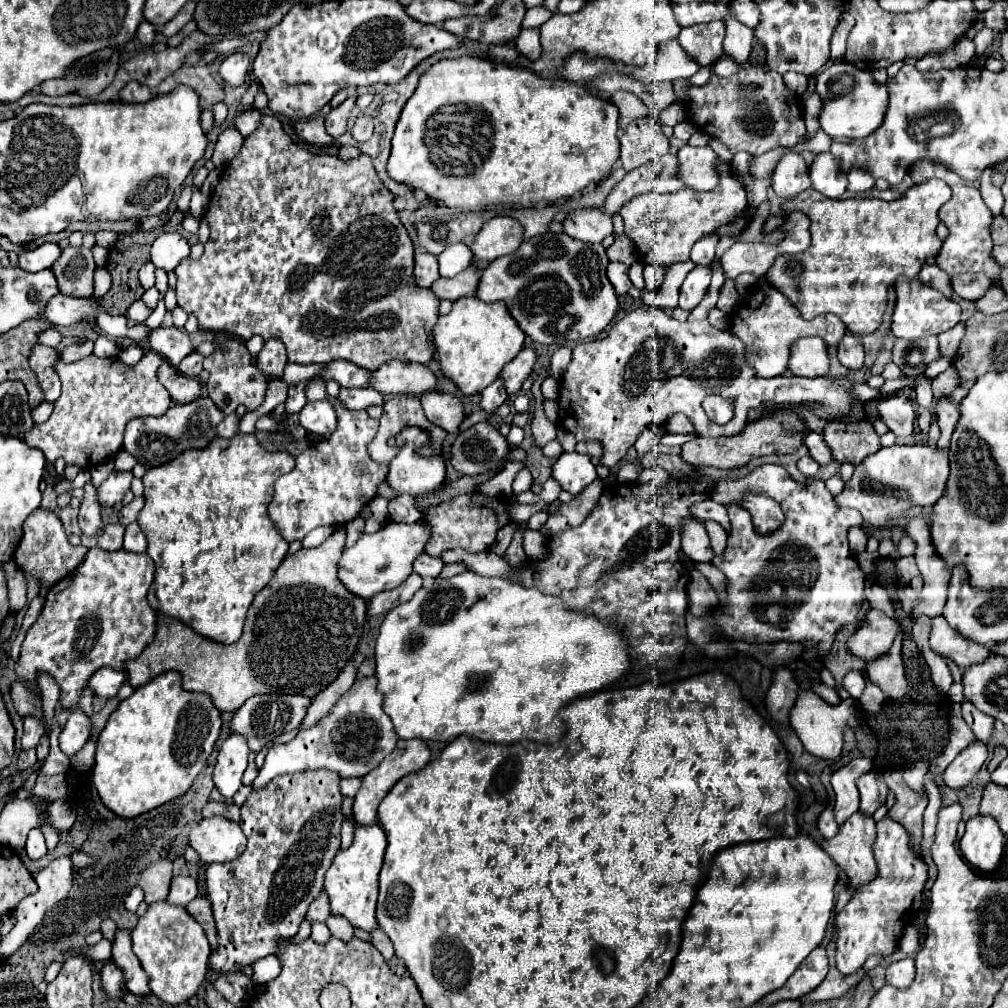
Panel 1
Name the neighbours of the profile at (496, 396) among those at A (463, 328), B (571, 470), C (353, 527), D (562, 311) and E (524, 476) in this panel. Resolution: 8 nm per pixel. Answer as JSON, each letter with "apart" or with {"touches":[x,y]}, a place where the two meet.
{"A":{"touches":[489,384]},"B":"apart","C":"apart","D":"apart","E":"apart"}

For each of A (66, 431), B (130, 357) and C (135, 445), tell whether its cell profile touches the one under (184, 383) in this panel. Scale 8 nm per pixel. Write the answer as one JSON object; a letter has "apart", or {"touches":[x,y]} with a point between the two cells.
{"A":{"touches":[162,383]},"B":"apart","C":{"touches":[185,402]}}

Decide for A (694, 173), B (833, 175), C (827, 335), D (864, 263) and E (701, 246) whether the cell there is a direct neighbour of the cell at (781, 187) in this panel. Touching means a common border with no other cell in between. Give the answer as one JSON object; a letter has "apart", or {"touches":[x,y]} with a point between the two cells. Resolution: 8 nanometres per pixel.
{"A":"apart","B":{"touches":[809,178]},"C":"apart","D":{"touches":[798,194]},"E":"apart"}

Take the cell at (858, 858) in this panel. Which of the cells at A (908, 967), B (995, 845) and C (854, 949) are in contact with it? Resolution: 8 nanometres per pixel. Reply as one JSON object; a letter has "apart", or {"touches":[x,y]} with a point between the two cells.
{"A":"apart","B":"apart","C":{"touches":[874,858]}}

